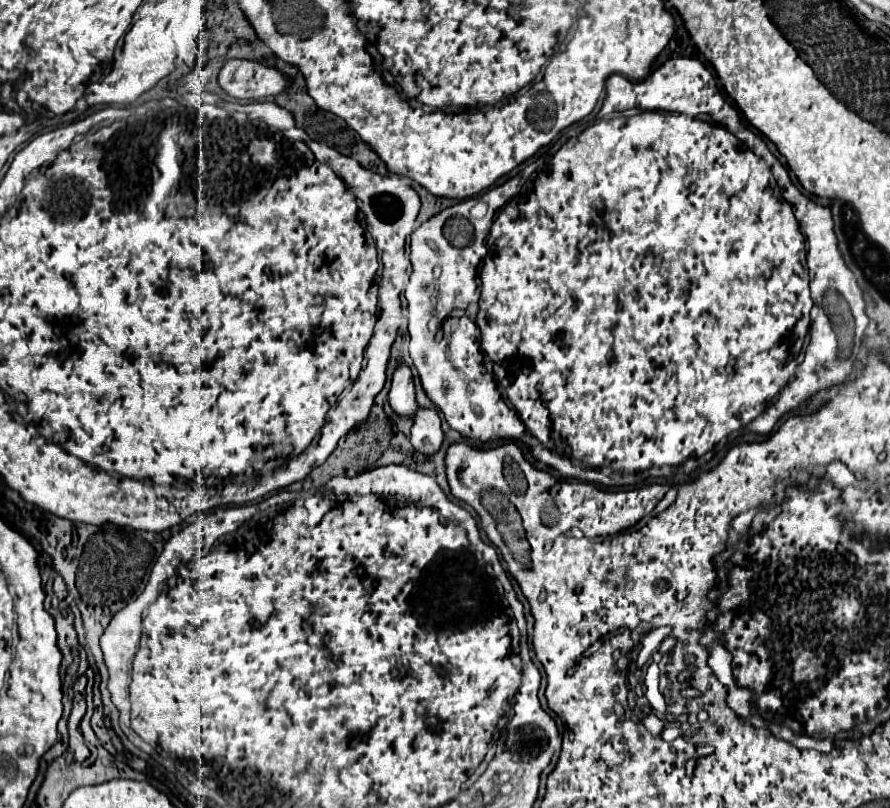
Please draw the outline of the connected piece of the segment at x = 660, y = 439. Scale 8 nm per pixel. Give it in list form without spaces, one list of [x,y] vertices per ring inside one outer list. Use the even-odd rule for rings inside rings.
[[[693,58],[667,60],[667,62],[661,64],[655,72],[651,72],[645,80],[639,80],[639,82],[629,82],[629,78],[623,78],[623,76],[619,76],[619,74],[613,74],[613,76],[609,76],[609,78],[605,80],[605,90],[607,90],[607,96],[605,96],[605,102],[603,102],[603,106],[601,106],[601,110],[599,110],[599,114],[597,114],[599,118],[605,118],[605,116],[611,116],[611,114],[615,114],[615,112],[623,112],[623,110],[629,110],[629,108],[645,110],[645,112],[639,112],[639,114],[635,114],[635,116],[617,116],[617,118],[599,120],[599,122],[591,124],[591,126],[585,128],[579,136],[569,138],[551,158],[547,158],[546,160],[543,156],[543,164],[531,174],[531,178],[523,184],[523,188],[521,188],[521,178],[519,178],[519,176],[513,176],[511,180],[503,182],[501,186],[491,188],[489,192],[485,192],[485,194],[481,194],[481,196],[477,196],[477,198],[461,200],[461,202],[457,202],[457,204],[453,204],[453,206],[441,210],[439,214],[435,214],[435,216],[429,218],[427,222],[423,222],[423,224],[413,232],[413,236],[411,236],[411,264],[413,264],[413,272],[411,272],[411,280],[409,280],[407,285],[407,292],[405,292],[408,302],[407,316],[409,317],[409,354],[412,358],[413,366],[417,368],[417,374],[419,374],[419,378],[421,378],[421,386],[423,386],[425,394],[427,394],[429,400],[445,414],[445,420],[449,422],[449,426],[451,426],[453,430],[457,430],[465,440],[471,440],[471,442],[491,442],[491,440],[497,440],[497,438],[503,438],[503,440],[519,440],[519,442],[523,442],[523,444],[531,450],[531,454],[533,454],[535,460],[547,460],[547,452],[543,452],[543,446],[545,446],[545,448],[551,450],[553,454],[567,456],[567,458],[571,458],[571,460],[575,458],[581,466],[587,466],[587,468],[581,468],[579,464],[573,466],[571,462],[561,460],[561,472],[563,472],[565,478],[581,478],[581,480],[585,480],[585,478],[593,476],[593,472],[597,472],[597,468],[599,468],[599,470],[609,470],[609,472],[621,472],[621,474],[641,474],[641,472],[645,472],[647,468],[663,468],[663,466],[679,466],[679,464],[683,464],[679,467],[679,472],[689,476],[697,470],[699,466],[703,465],[707,459],[710,461],[715,456],[716,451],[713,446],[715,446],[717,442],[721,442],[727,434],[731,434],[731,432],[735,432],[735,430],[741,430],[743,426],[746,426],[745,431],[749,433],[751,431],[752,433],[770,434],[773,430],[773,426],[775,426],[785,414],[789,414],[789,412],[801,408],[803,404],[807,404],[807,402],[811,400],[811,396],[815,396],[817,392],[829,390],[831,386],[841,384],[841,382],[849,376],[849,372],[851,372],[851,366],[853,366],[853,362],[855,362],[855,354],[857,354],[857,350],[861,348],[861,342],[863,342],[863,338],[865,338],[865,330],[867,330],[867,326],[869,326],[869,316],[865,314],[864,299],[867,298],[865,298],[865,292],[861,292],[859,284],[855,282],[853,272],[845,266],[845,260],[841,258],[841,254],[839,254],[839,250],[837,250],[837,238],[835,238],[835,234],[833,234],[831,210],[829,210],[827,206],[819,206],[819,204],[815,204],[815,202],[811,202],[811,200],[809,200],[809,208],[807,208],[807,200],[805,200],[805,204],[801,204],[801,206],[791,206],[791,204],[783,198],[781,188],[777,186],[777,182],[775,182],[775,178],[773,178],[773,174],[771,174],[771,170],[773,170],[775,166],[769,164],[771,158],[775,158],[775,156],[771,154],[771,150],[767,148],[767,144],[765,144],[751,128],[747,128],[747,126],[741,122],[739,112],[737,112],[733,106],[725,104],[725,100],[723,100],[723,96],[721,96],[721,92],[719,92],[719,88],[717,88],[715,76],[713,76],[712,72],[703,62],[693,60]],[[649,110],[665,110],[665,112],[681,112],[681,114],[661,114],[661,112],[649,112]],[[699,114],[709,114],[709,116],[713,118],[713,122],[717,122],[717,124],[703,122],[703,120],[699,120],[699,118],[689,118],[689,116],[699,116]],[[477,200],[481,200],[481,202],[485,202],[485,204],[489,206],[489,208],[487,208],[487,214],[485,214],[481,220],[473,220],[473,218],[469,216],[469,210],[475,206]],[[481,260],[483,260],[483,266],[481,266],[481,274],[479,274],[479,278],[481,278],[481,300],[479,300],[479,312],[477,312],[477,326],[479,326],[479,328],[477,328],[477,326],[475,326],[476,312],[471,316],[462,315],[461,318],[456,318],[457,320],[452,320],[451,313],[453,310],[468,309],[471,302],[475,302],[477,290],[479,290],[477,268],[479,268]],[[829,290],[835,290],[837,294],[841,294],[841,296],[847,300],[847,304],[849,304],[849,308],[851,308],[851,312],[853,312],[853,318],[855,318],[855,350],[853,350],[853,358],[849,358],[847,362],[837,362],[837,338],[835,338],[835,332],[833,332],[833,328],[831,328],[831,320],[827,318],[827,314],[825,314],[825,310],[823,310],[823,296],[825,296],[825,292],[829,292]],[[809,324],[811,324],[811,342],[809,342],[809,346],[807,346],[807,350],[805,350],[803,362],[799,364],[799,368],[797,368],[797,372],[795,372],[797,354],[799,354],[799,352],[803,350],[803,346],[805,346],[805,336],[809,334]],[[481,350],[483,350],[485,356],[493,362],[493,376],[487,374],[487,370],[485,370],[483,352],[481,352]],[[500,390],[503,390],[503,392],[507,394],[507,400],[511,402],[511,406],[515,408],[515,412],[517,412],[519,416],[515,416],[515,412],[513,412],[503,398],[501,398],[502,394]]]

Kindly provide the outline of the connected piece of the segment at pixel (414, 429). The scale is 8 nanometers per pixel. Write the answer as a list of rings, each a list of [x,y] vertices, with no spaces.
[[[419,408],[413,416],[411,426],[411,444],[417,452],[425,456],[433,456],[441,450],[443,444],[443,430],[441,420],[433,408]]]

